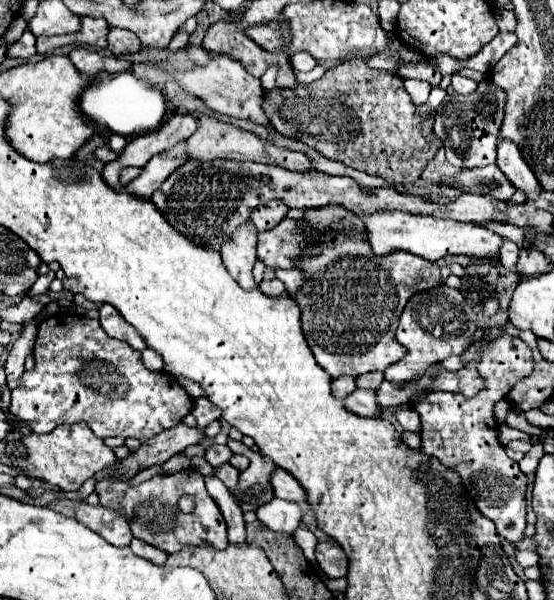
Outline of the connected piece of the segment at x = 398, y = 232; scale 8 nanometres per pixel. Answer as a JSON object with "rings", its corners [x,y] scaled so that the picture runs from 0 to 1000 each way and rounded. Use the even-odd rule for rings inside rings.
{"rings":[[[691,352],[691,355],[648,355],[662,378],[662,398],[681,425],[699,425],[713,415],[738,418],[745,425],[756,425],[774,435],[789,435],[803,425],[839,425],[839,428],[861,428],[861,432],[897,432],[901,415],[908,408],[908,395],[879,385],[875,378],[854,375],[854,372],[829,372],[792,362],[756,362],[742,355],[713,355],[713,352]]]}

